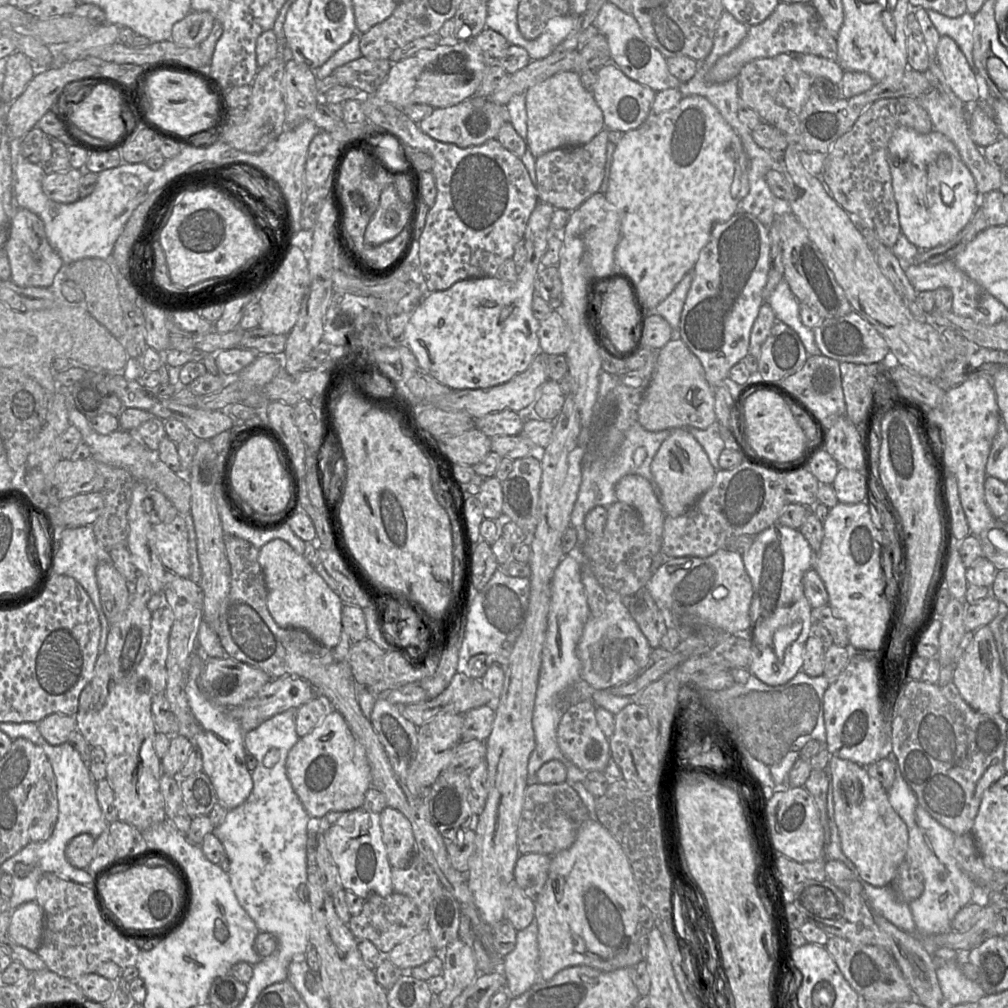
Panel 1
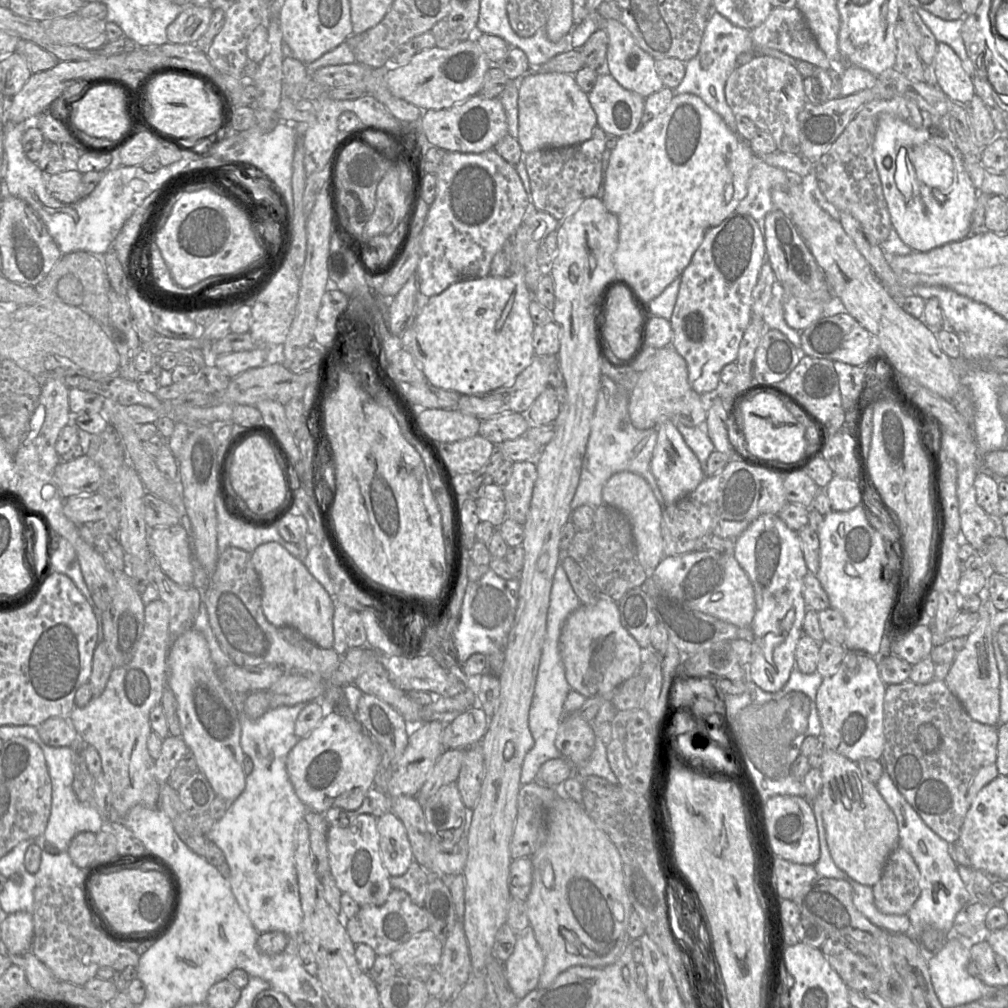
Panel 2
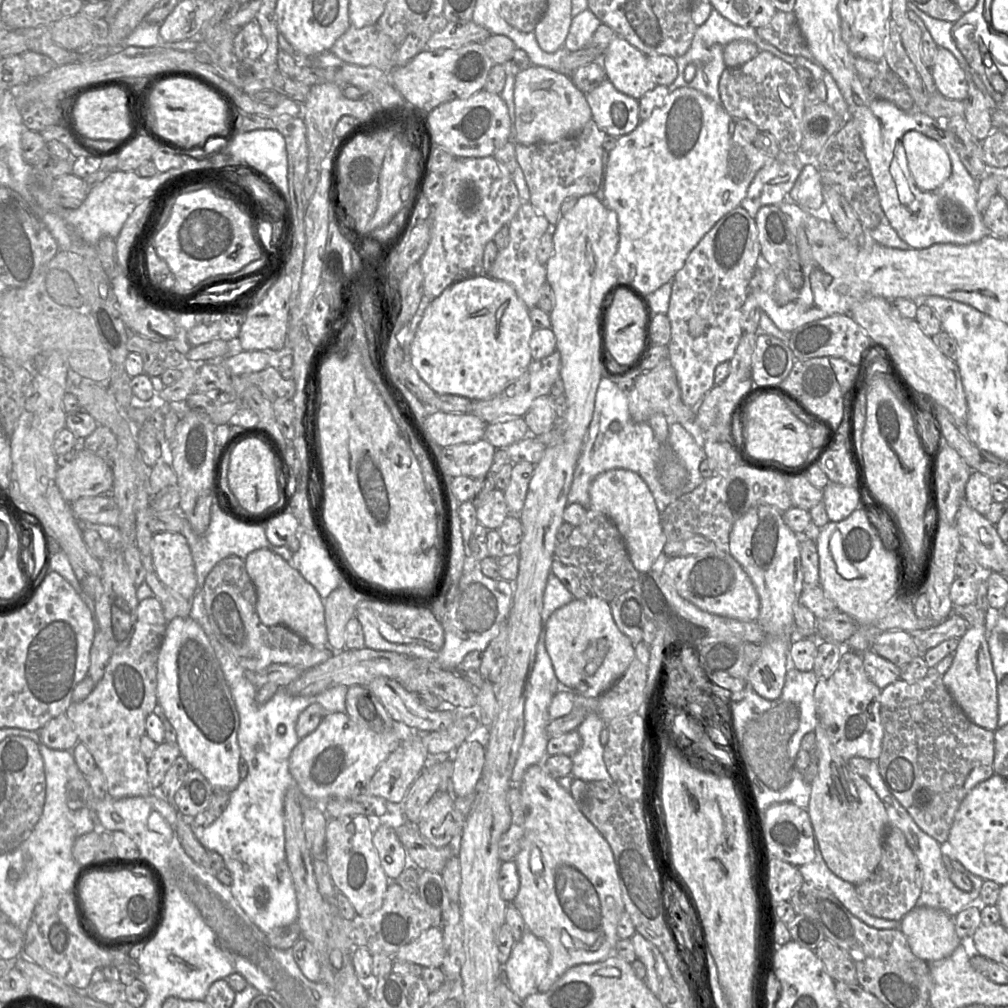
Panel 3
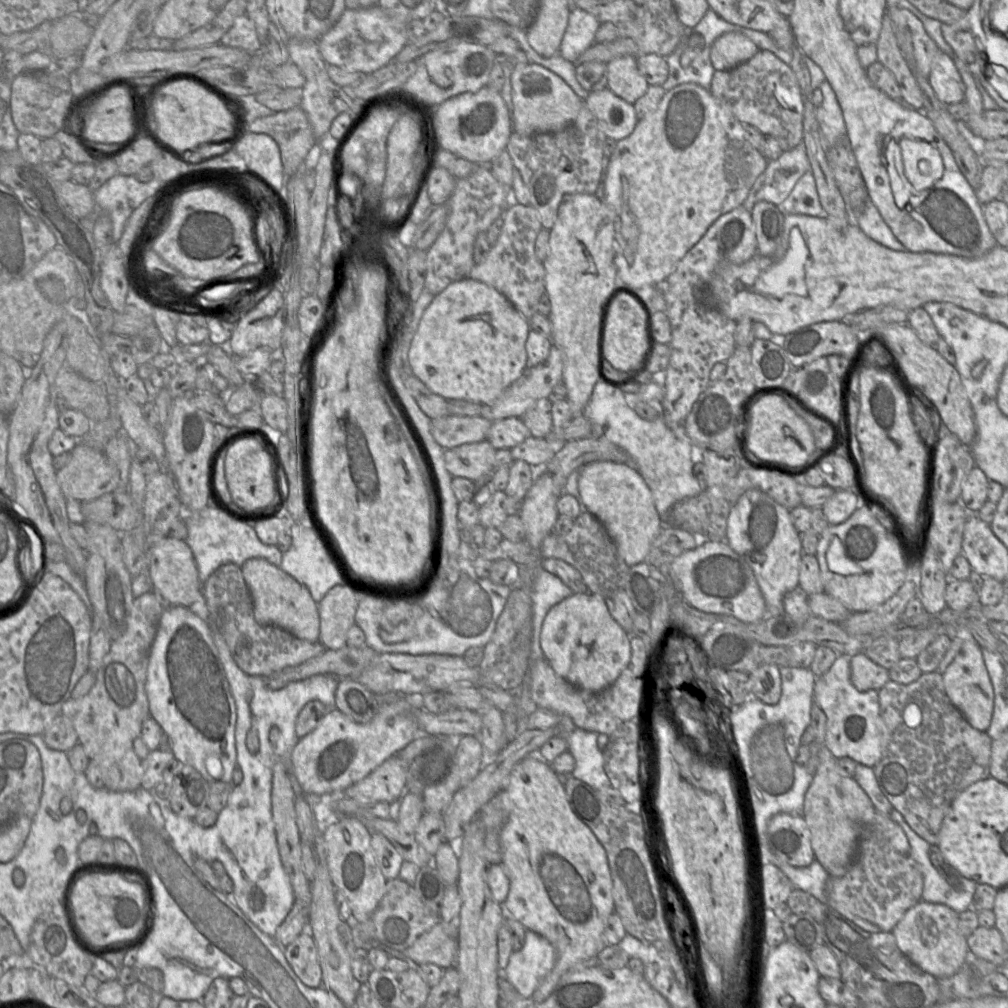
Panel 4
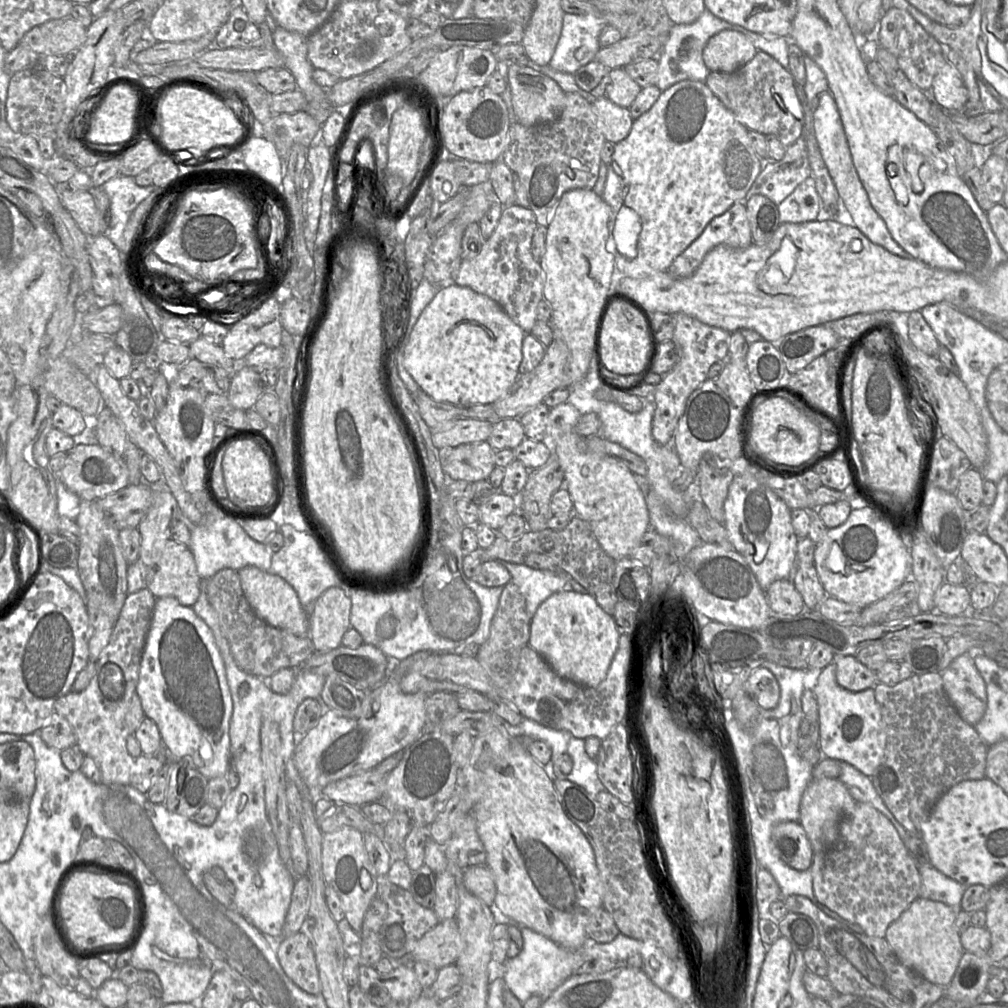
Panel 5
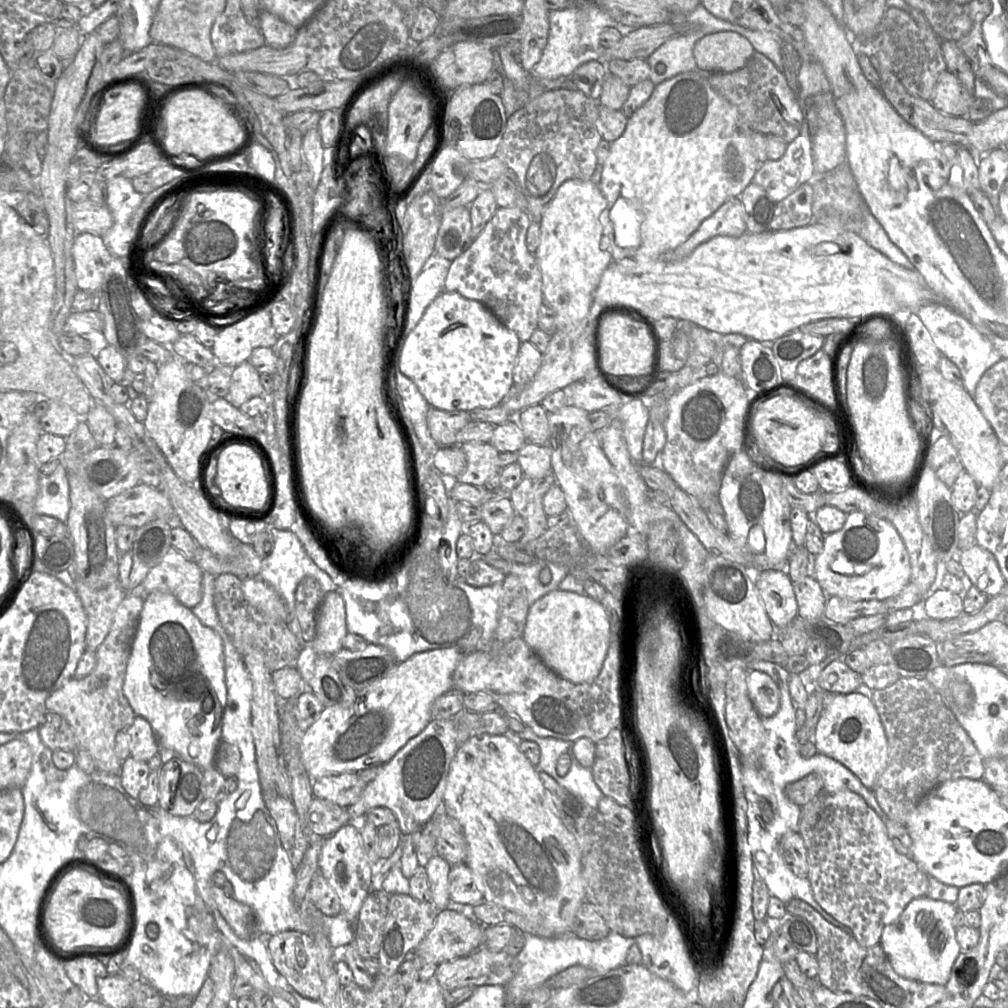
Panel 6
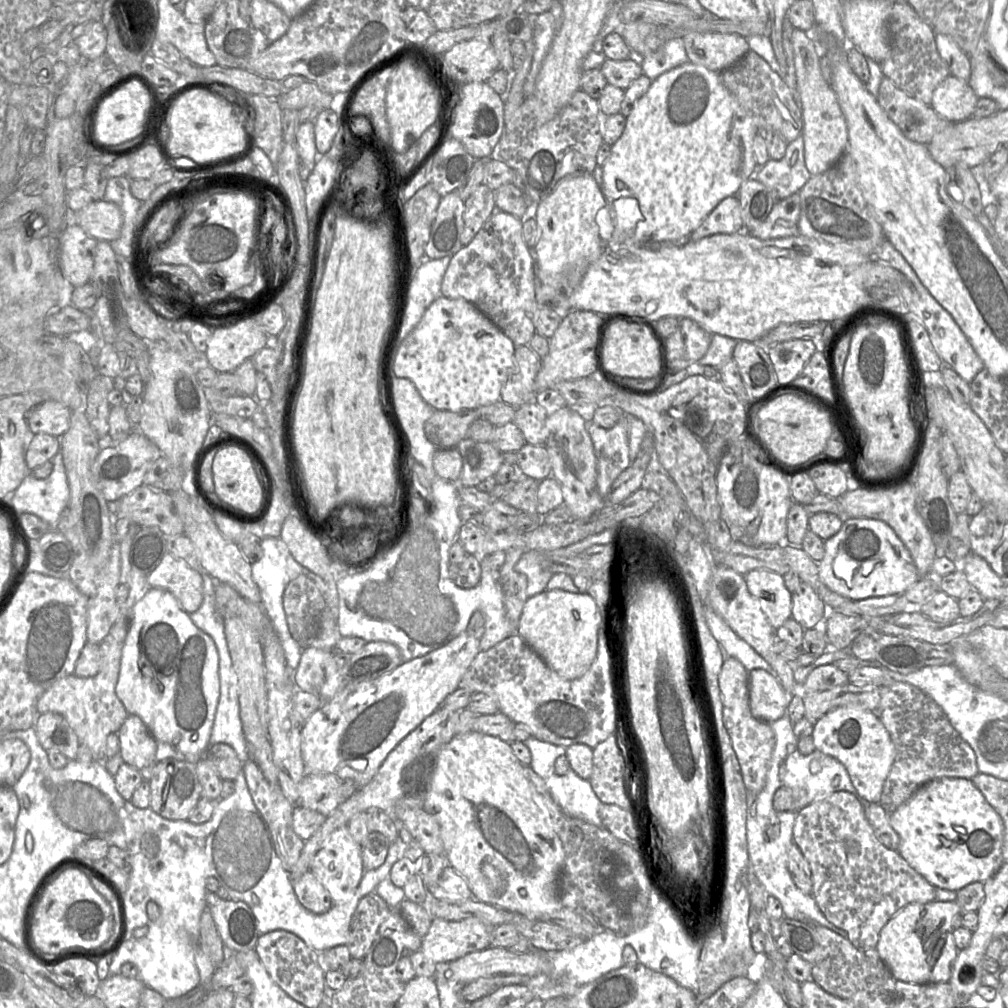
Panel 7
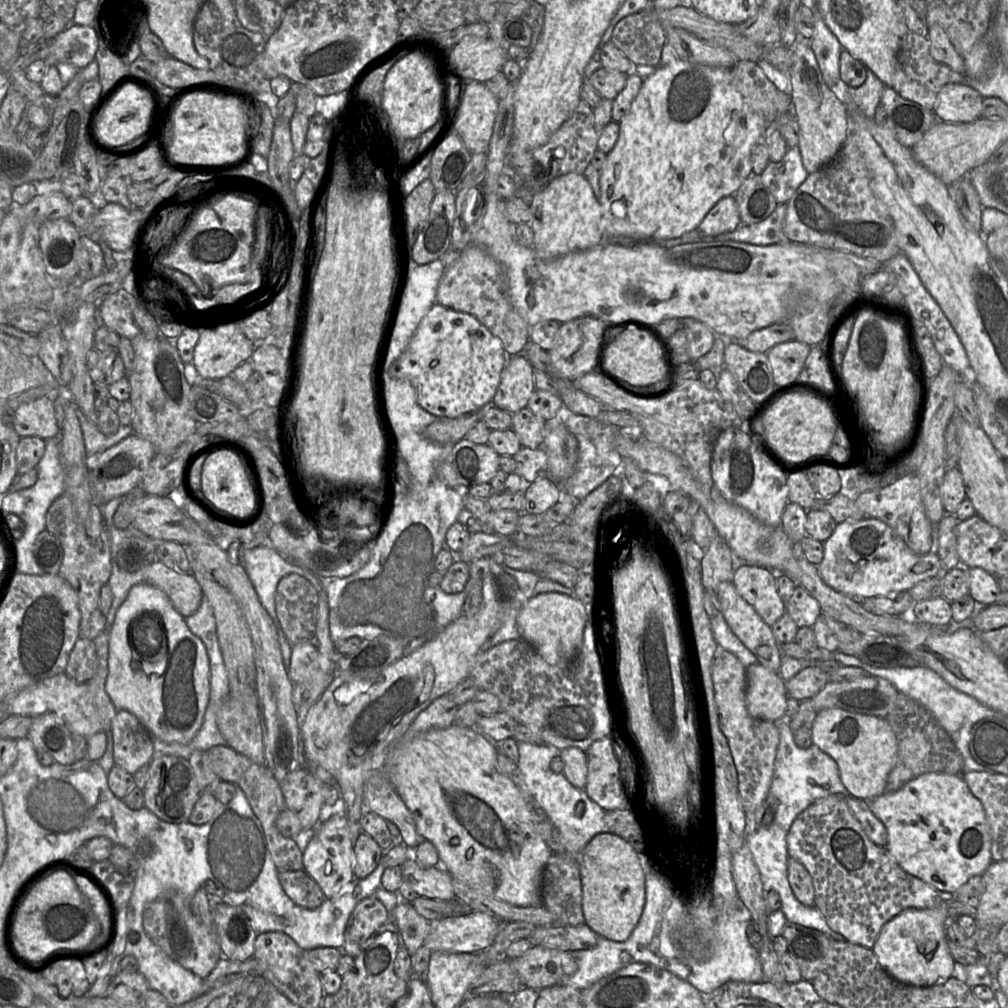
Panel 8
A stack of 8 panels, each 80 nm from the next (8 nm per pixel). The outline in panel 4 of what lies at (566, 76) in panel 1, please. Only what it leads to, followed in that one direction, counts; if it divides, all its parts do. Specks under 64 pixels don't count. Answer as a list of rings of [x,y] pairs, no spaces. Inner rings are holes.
[[[538,64],[516,65],[511,73],[511,85],[513,129],[522,135],[561,131],[575,120],[584,104],[584,100],[561,77]]]

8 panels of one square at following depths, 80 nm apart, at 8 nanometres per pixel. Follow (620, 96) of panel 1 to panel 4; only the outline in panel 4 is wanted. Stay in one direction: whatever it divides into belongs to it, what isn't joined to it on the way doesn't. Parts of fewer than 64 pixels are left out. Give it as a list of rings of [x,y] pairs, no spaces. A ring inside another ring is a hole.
[[[608,87],[590,92],[584,101],[606,137],[619,141],[633,132],[638,122],[634,105],[616,96]]]

